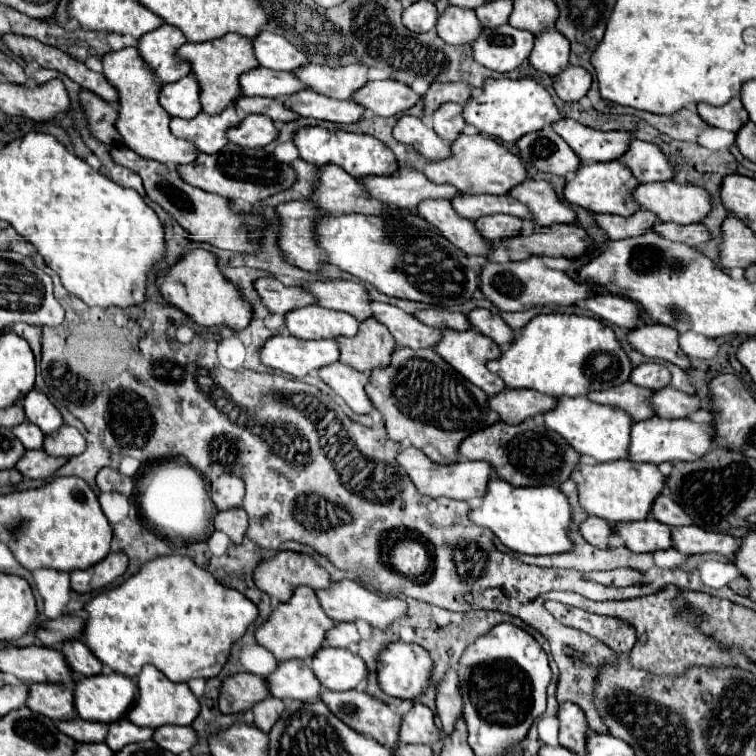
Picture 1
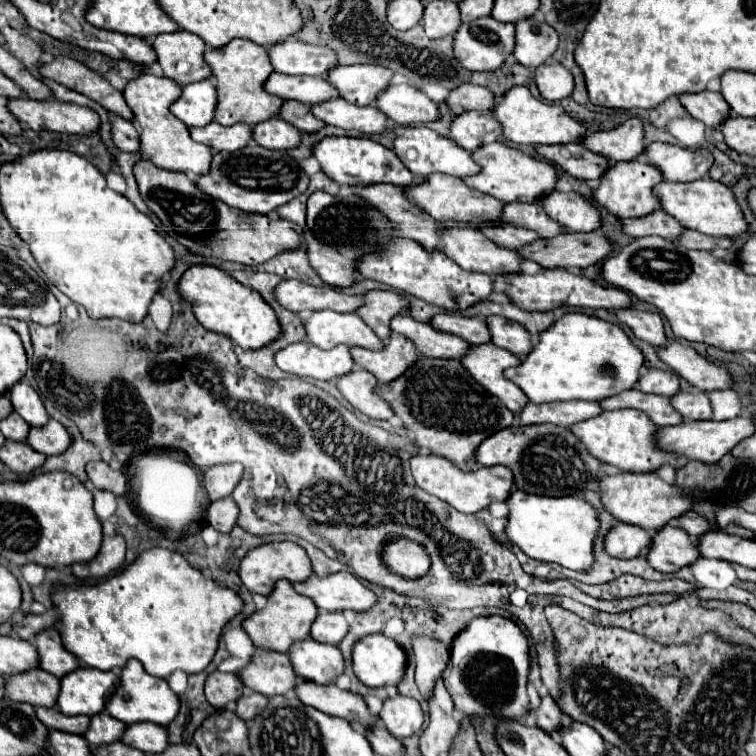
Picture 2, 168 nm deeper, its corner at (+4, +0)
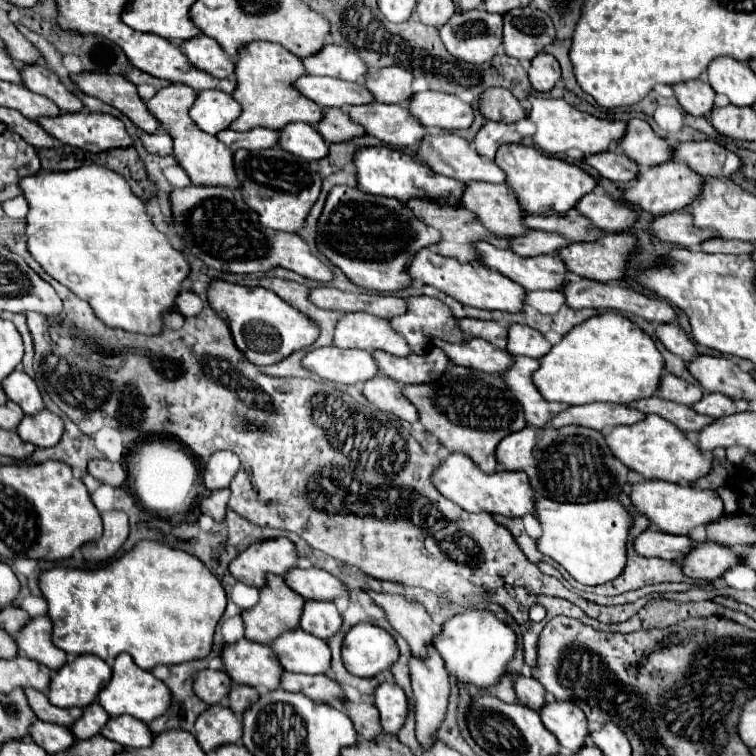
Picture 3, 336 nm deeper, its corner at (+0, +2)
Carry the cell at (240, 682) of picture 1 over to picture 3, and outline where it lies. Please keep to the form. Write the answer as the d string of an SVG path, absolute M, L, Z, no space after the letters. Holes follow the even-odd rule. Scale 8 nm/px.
M202 669L194 677L194 693L208 705L216 705L232 689L232 679L224 671Z

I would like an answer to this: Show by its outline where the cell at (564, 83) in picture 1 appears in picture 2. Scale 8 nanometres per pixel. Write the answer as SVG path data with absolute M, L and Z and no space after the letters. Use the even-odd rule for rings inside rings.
M544 63L536 69L536 83L540 89L540 95L548 101L560 101L564 97L572 95L574 77L568 69L564 69L560 63Z

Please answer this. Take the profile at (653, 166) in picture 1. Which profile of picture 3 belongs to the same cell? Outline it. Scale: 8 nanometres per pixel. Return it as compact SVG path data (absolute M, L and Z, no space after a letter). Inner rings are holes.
M690 141L674 147L674 159L688 163L704 179L732 175L740 169L742 159L714 141Z

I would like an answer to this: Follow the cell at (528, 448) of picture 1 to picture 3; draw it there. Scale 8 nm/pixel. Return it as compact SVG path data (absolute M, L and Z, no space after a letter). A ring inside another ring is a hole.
M578 425L562 429L524 427L500 441L496 457L500 469L524 471L536 493L560 503L586 503L608 497L618 499L630 473L630 469L612 455L602 433Z

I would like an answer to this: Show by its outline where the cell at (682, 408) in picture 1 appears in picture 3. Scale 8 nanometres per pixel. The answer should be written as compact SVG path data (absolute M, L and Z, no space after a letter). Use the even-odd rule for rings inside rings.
M710 393L708 397L704 397L696 405L692 405L692 409L696 413L700 413L700 415L710 415L714 419L720 419L720 417L736 413L734 401L730 397L724 397L722 393Z

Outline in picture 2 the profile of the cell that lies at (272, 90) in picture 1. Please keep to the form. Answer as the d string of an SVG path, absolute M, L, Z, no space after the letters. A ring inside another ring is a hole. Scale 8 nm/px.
M272 73L268 81L264 81L264 91L270 91L280 99L294 99L306 105L338 97L336 89L324 77L284 77L280 73Z

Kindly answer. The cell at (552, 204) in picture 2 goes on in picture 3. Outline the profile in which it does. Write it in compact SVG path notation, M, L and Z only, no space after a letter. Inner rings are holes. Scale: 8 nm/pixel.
M592 191L584 195L576 209L578 213L588 215L588 219L596 223L596 227L600 227L604 233L626 231L638 219L638 213L632 209L632 205L616 201L604 191Z

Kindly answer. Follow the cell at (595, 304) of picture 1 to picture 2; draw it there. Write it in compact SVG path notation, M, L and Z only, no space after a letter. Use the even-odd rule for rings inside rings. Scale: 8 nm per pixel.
M624 307L624 309L616 311L616 317L618 317L618 321L626 323L638 339L648 341L654 347L666 345L664 325L662 325L662 317L658 313L640 311L636 307Z

